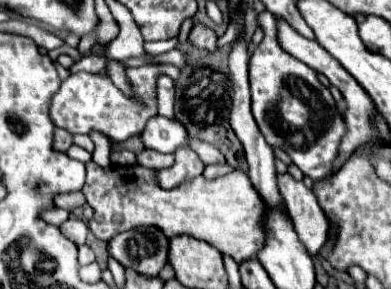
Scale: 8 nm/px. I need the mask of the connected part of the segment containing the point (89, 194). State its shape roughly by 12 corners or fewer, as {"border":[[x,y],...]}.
{"border":[[139,164],[85,166],[89,228],[157,226],[237,262],[263,248],[269,206],[243,170],[173,190]]}

